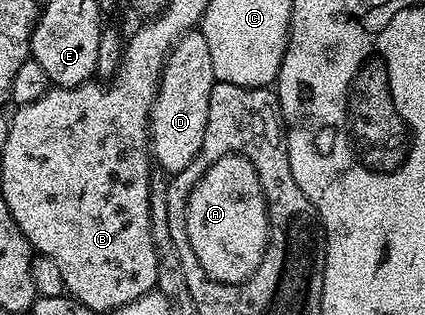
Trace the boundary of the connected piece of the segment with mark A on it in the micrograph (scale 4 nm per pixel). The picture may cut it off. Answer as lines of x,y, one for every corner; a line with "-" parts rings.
211,159
196,173
187,194
189,199
182,209
185,222
181,231
184,241
187,241
187,249
190,249
191,257
194,258
196,268
203,273
204,280
225,287
233,283
231,279
245,277
257,265
265,241
265,213
261,189
257,187
257,179
251,168
241,159

